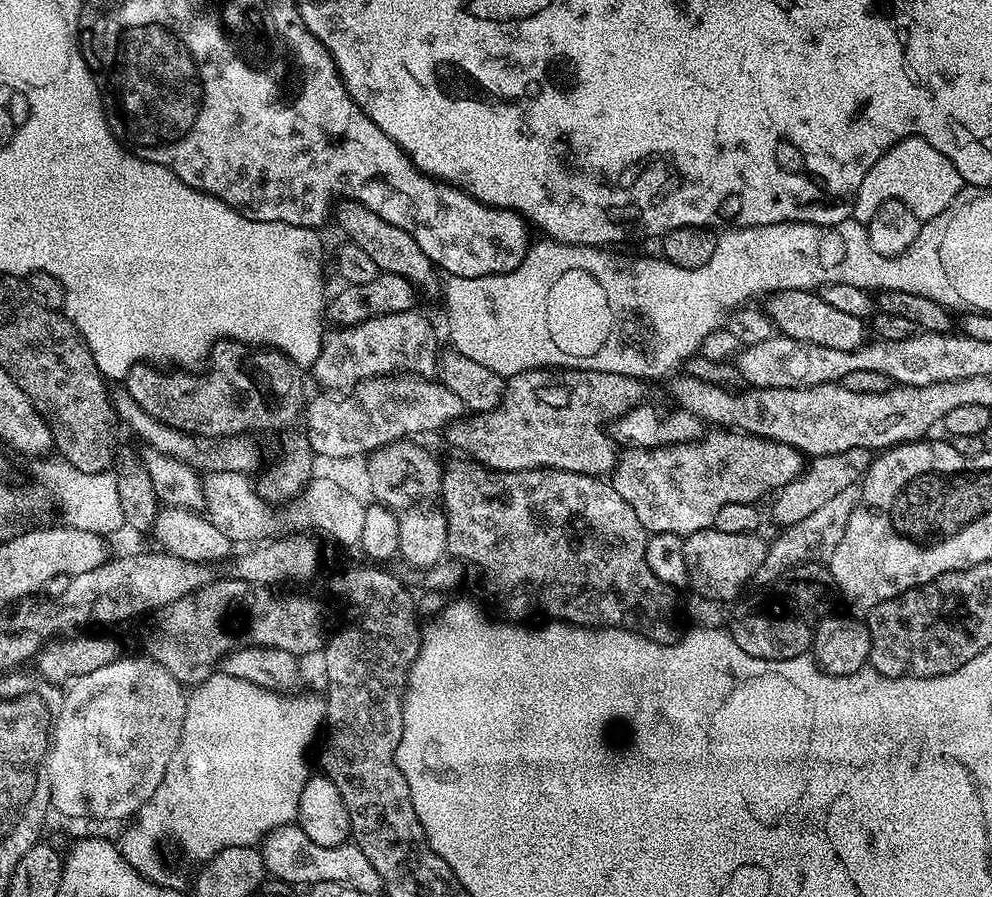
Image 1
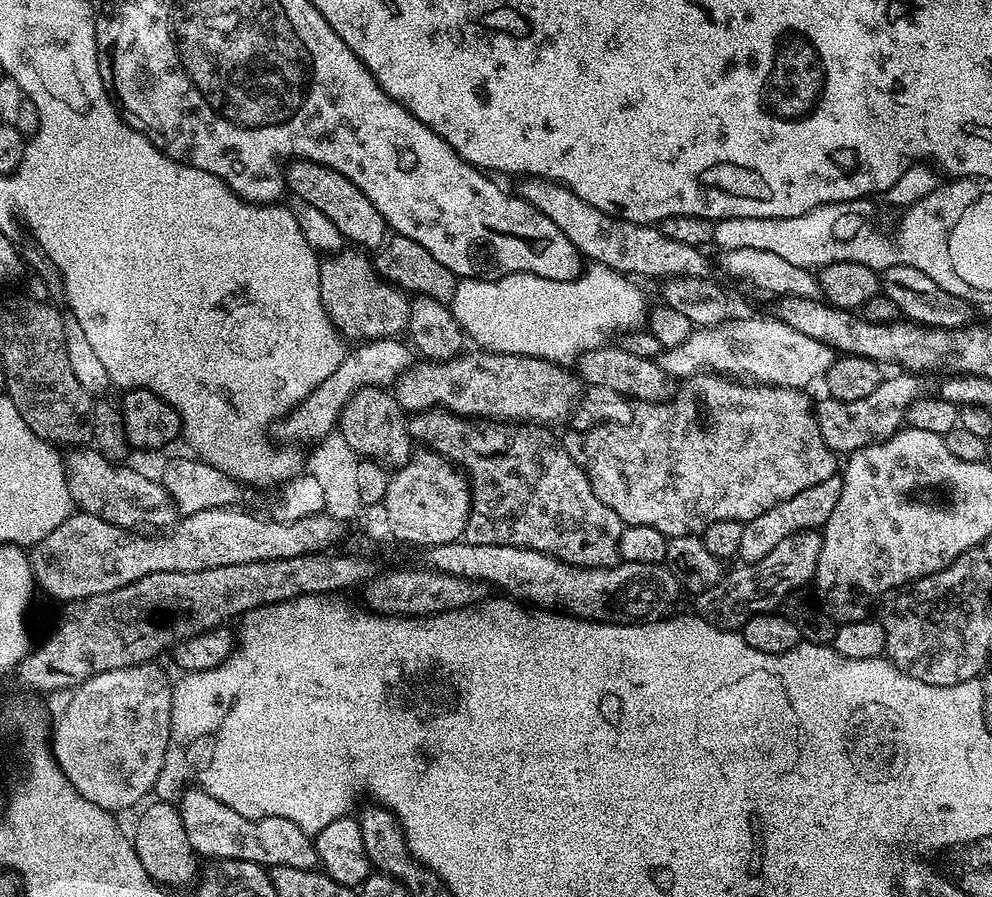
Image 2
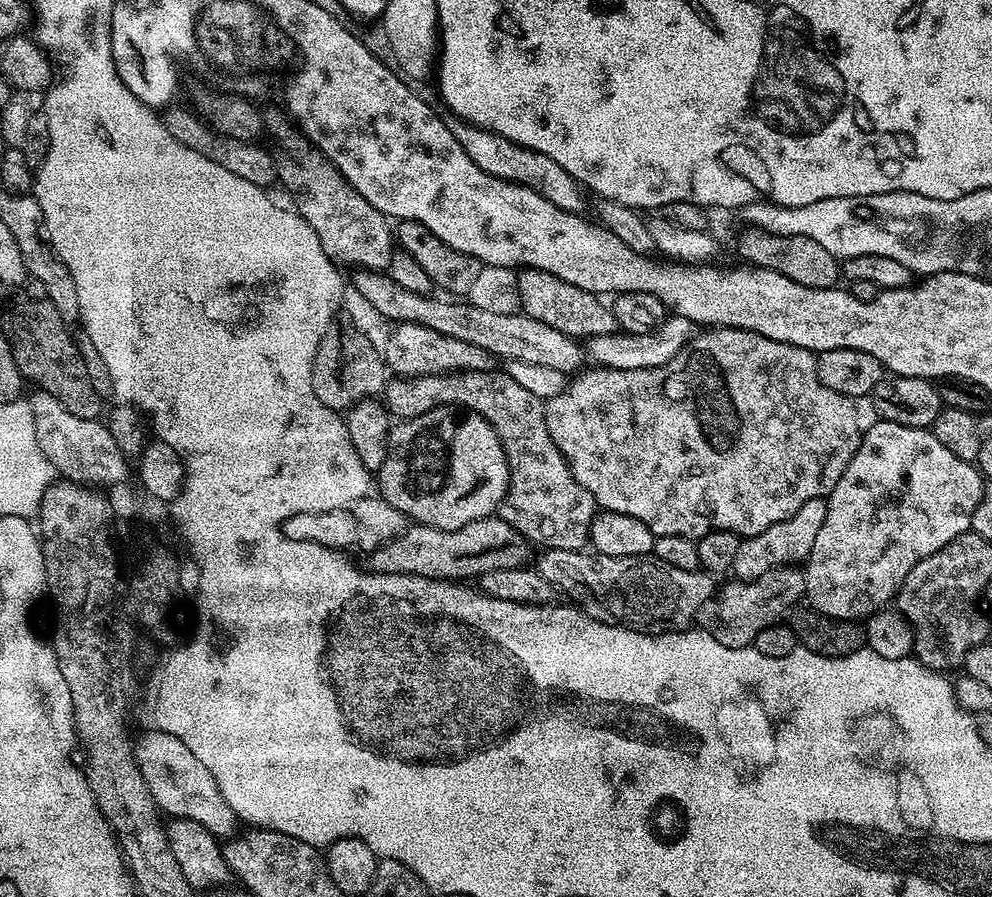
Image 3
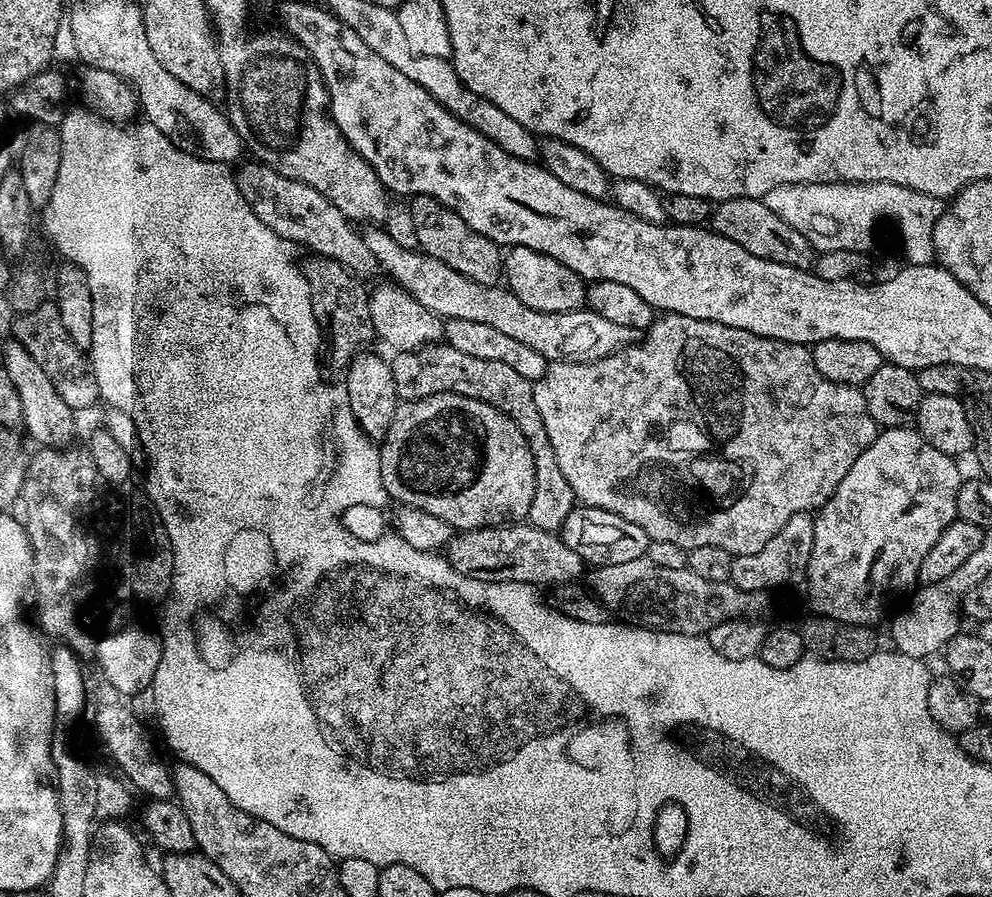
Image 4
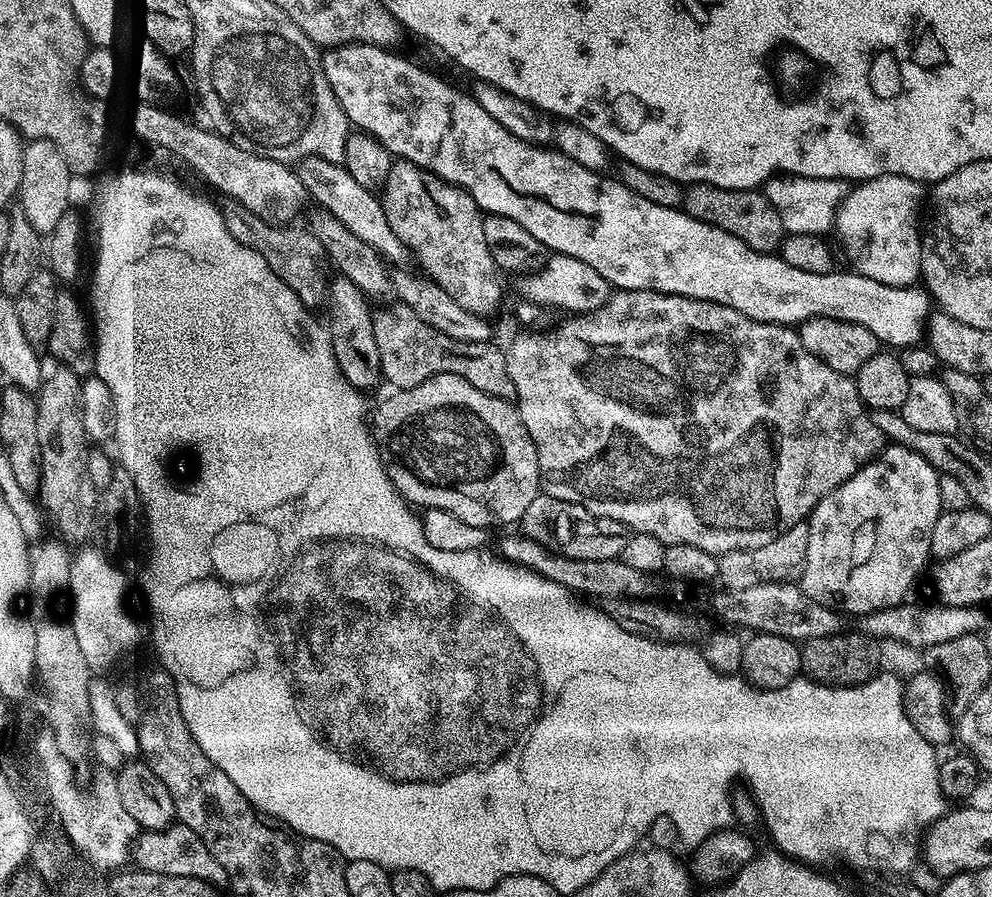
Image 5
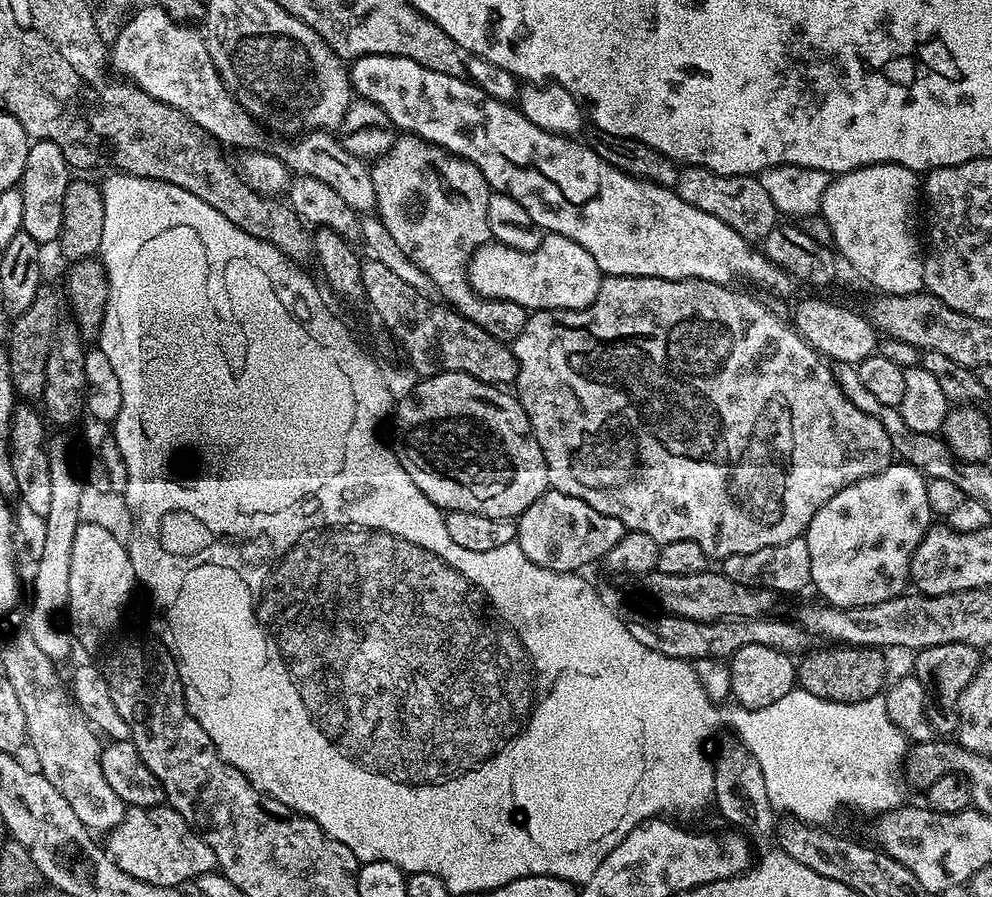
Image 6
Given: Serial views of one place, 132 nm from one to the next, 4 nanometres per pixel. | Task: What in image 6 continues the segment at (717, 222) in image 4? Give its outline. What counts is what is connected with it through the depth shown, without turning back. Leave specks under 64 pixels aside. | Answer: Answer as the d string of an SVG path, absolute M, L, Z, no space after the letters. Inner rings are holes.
M684 166L679 169L674 191L690 206L706 214L714 214L718 222L726 222L749 242L763 242L772 228L777 227L778 213L770 202L762 182L756 176L723 176L714 170Z

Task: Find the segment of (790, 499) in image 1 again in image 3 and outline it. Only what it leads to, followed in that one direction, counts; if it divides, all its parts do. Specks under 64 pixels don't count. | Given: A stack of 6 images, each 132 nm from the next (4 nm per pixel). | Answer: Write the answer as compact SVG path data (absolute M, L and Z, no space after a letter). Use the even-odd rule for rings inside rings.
M823 498L808 500L792 517L767 527L757 536L741 539L731 575L738 580L757 580L762 578L762 574L772 572L775 568L796 566L807 561L826 520L827 509L828 503Z

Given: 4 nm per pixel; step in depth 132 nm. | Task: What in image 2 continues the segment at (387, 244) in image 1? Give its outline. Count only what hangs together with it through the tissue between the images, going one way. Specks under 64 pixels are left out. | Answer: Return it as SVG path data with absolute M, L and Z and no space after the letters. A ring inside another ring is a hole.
M296 158L284 170L285 187L306 202L312 210L320 211L338 228L345 241L364 248L379 249L386 240L388 227L381 212L345 175L324 164ZM289 164L289 166L288 166ZM386 234L386 235L385 235Z

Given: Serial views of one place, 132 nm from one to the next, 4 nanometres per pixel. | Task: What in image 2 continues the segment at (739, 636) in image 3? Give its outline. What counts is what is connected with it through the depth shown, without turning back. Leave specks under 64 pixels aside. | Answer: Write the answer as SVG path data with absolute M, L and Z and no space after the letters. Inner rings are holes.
M805 531L790 534L774 547L757 564L737 566L733 572L725 571L720 581L710 590L695 593L695 615L721 630L740 630L755 616L775 613L803 584L811 585L816 575L816 559L822 546L819 531Z

